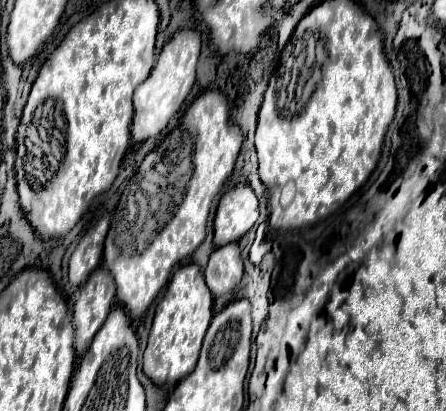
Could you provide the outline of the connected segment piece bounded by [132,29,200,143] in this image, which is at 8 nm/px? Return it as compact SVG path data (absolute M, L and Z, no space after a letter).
M180 29L172 39L162 47L148 79L134 91L134 121L132 121L132 139L136 143L156 137L168 121L182 109L194 81L196 81L196 61L200 55L200 33L194 29Z

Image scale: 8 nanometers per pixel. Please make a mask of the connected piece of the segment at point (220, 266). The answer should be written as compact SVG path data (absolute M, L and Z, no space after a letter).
M238 243L218 247L208 261L204 279L212 295L224 295L232 291L242 279L242 259Z

